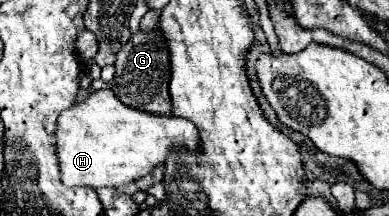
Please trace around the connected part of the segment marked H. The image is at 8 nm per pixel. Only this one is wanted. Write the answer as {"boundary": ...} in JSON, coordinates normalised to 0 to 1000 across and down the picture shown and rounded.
{"boundary":[[[280,407],[239,426],[219,472],[157,519],[147,574],[147,722],[157,769],[157,833],[167,861],[234,861],[234,870],[316,870],[352,843],[357,824],[419,769],[429,722],[455,694],[481,694],[506,713],[517,694],[517,648],[501,574],[455,537],[393,537],[388,519],[357,519],[352,500],[321,491]]]}

